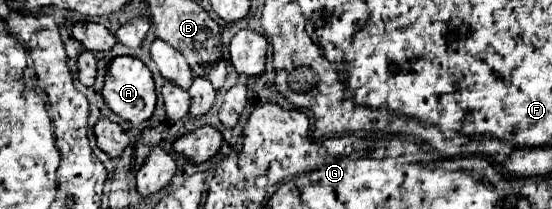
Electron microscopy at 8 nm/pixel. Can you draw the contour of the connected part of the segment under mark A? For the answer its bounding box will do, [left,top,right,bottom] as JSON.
[103,56,155,124]

